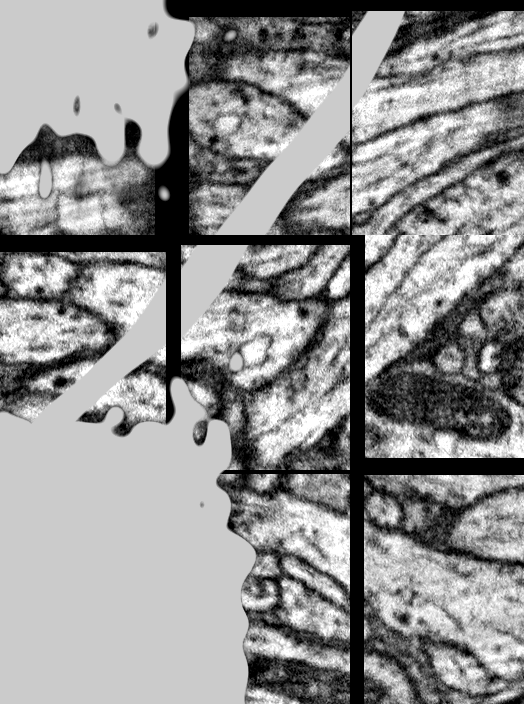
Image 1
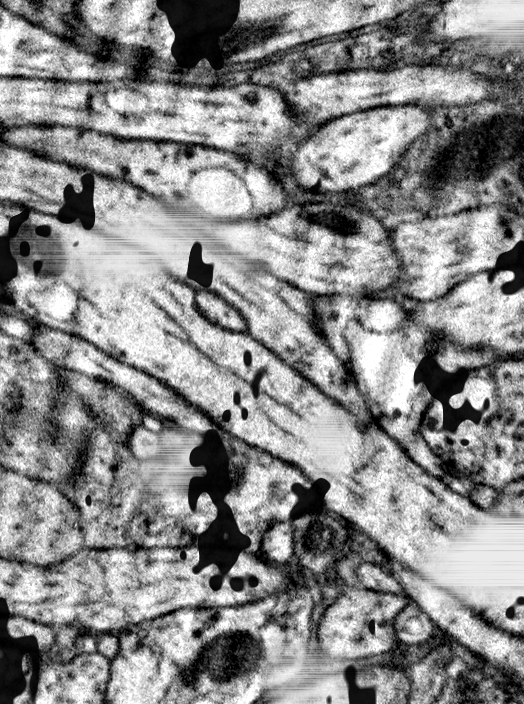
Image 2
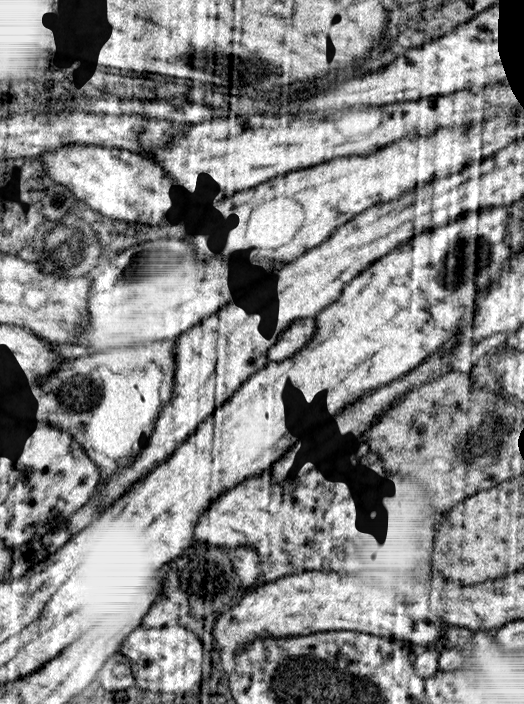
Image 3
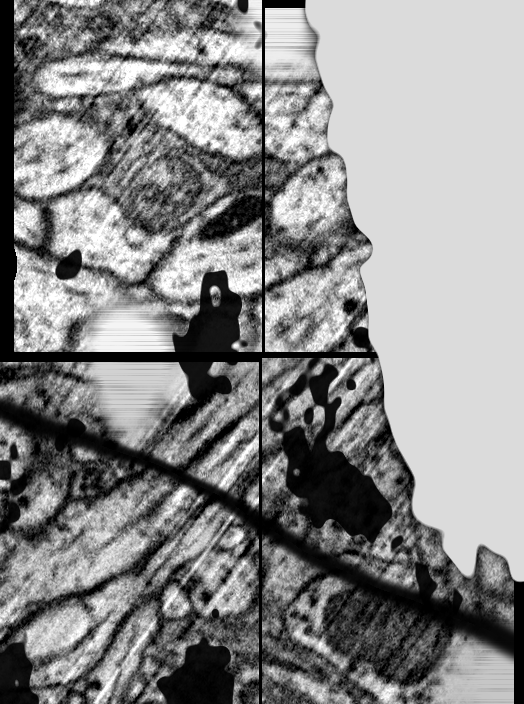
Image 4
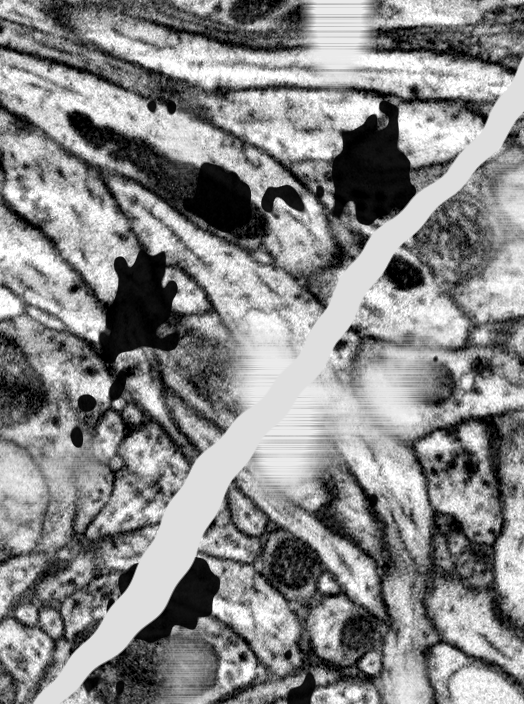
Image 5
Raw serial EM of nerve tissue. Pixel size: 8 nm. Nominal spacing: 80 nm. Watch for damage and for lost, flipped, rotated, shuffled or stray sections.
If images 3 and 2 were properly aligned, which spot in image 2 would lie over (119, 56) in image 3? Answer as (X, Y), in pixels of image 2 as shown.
(362, 14)

